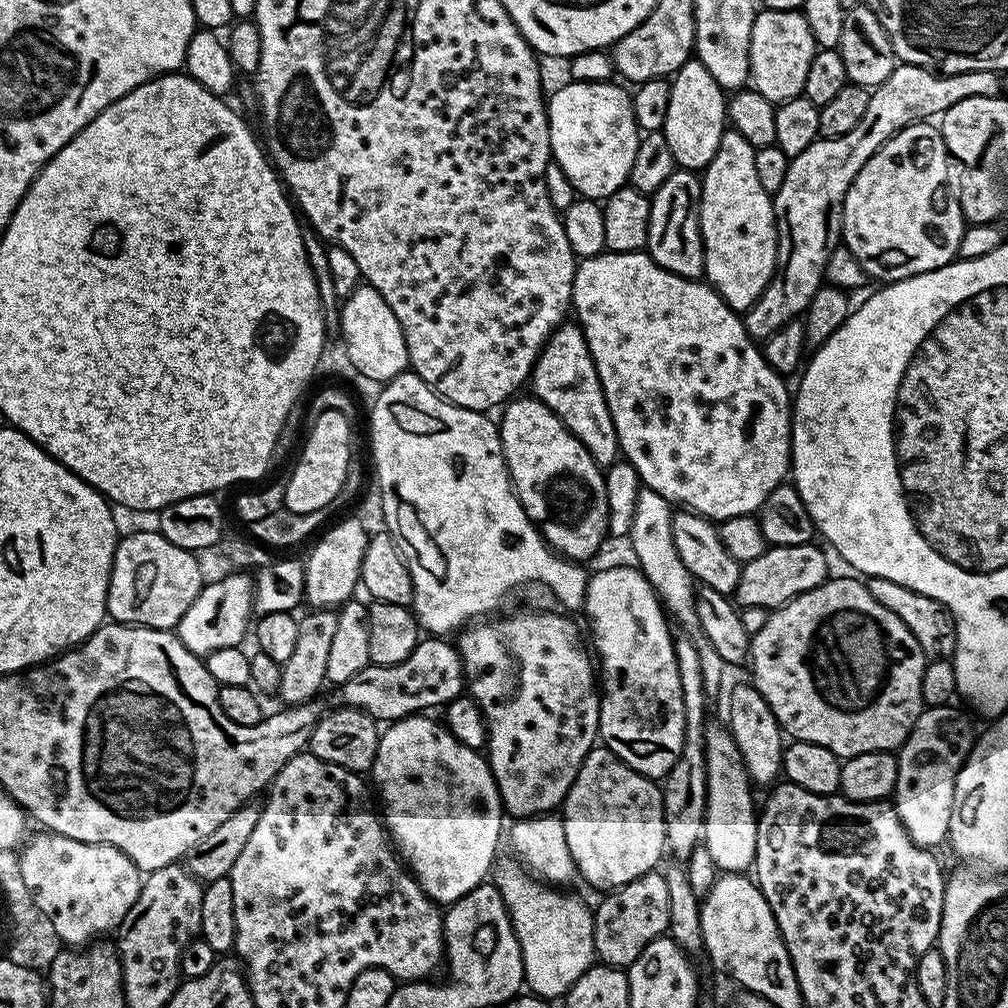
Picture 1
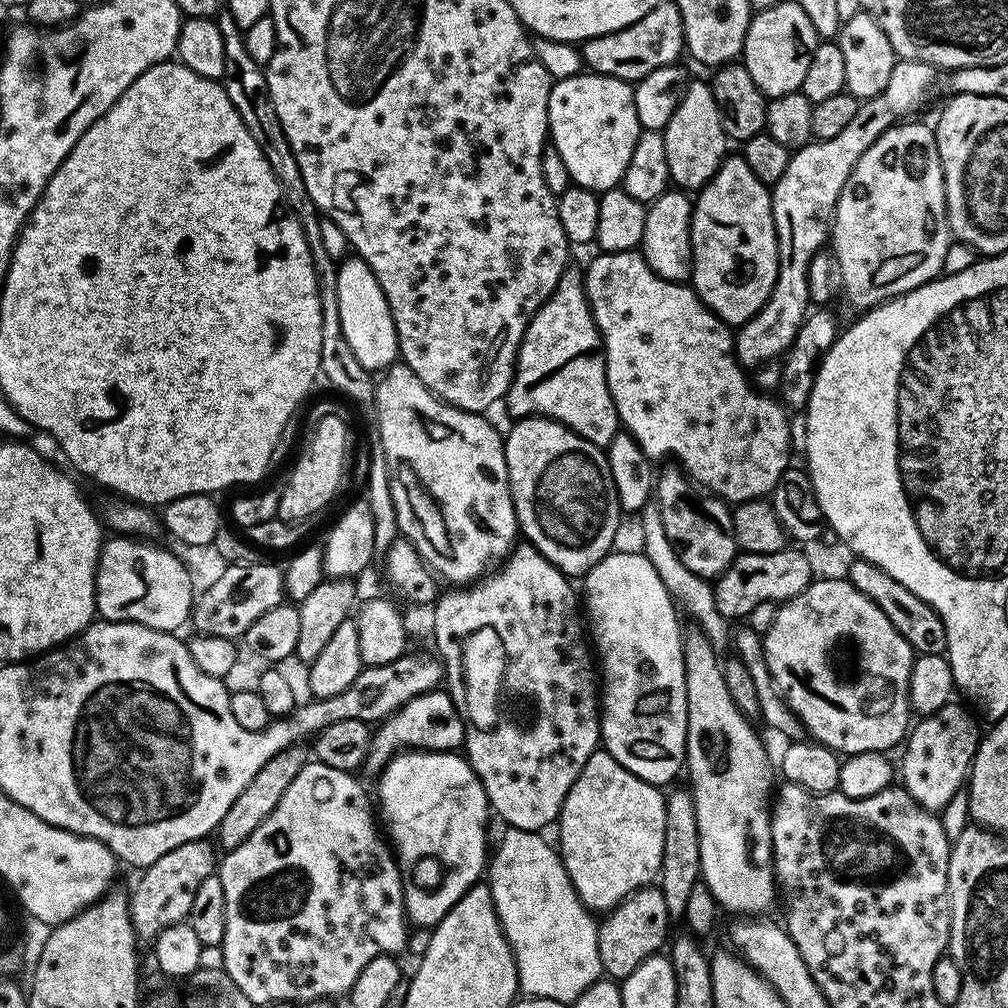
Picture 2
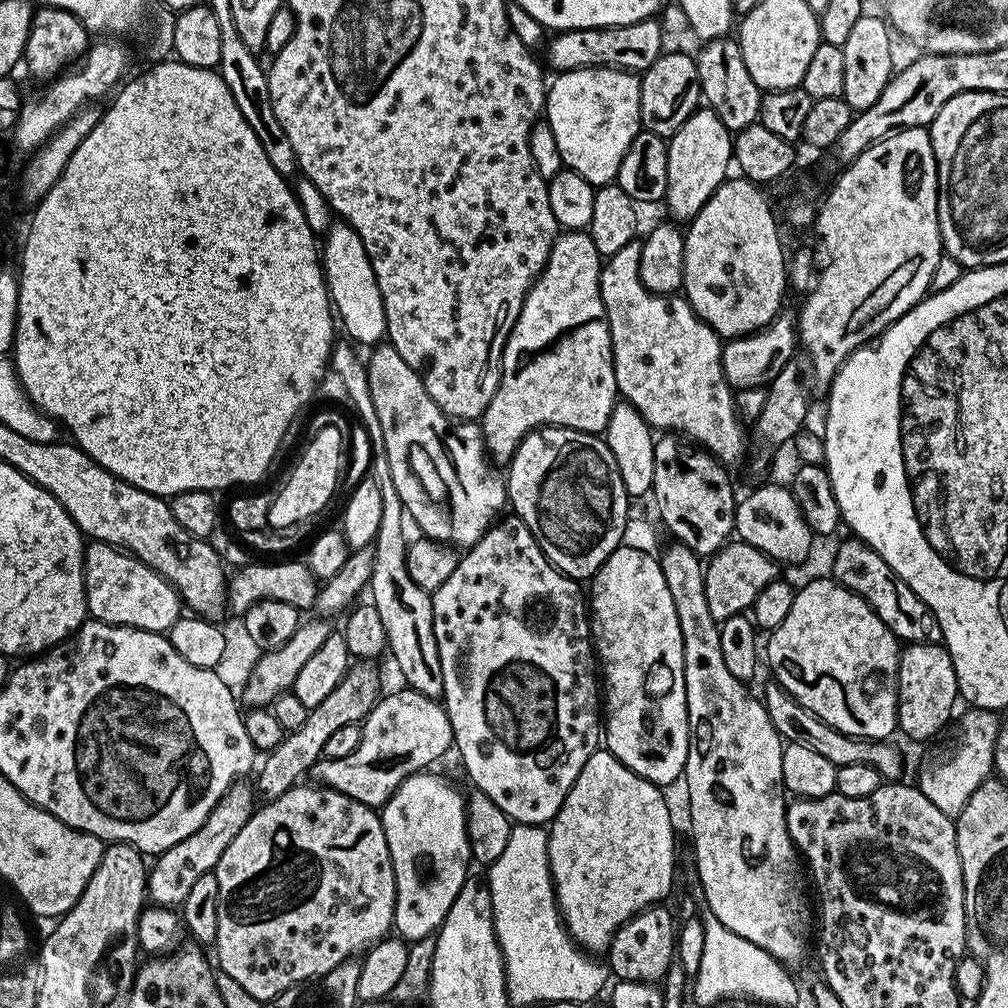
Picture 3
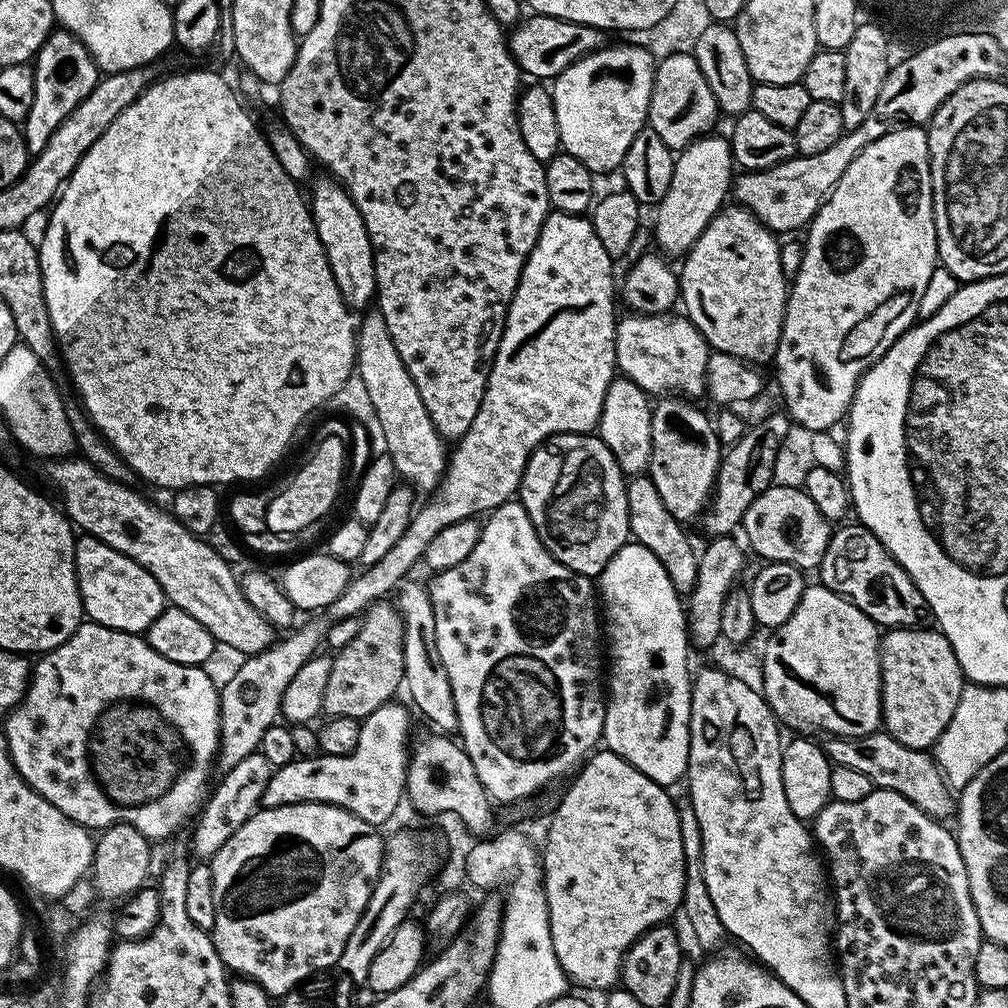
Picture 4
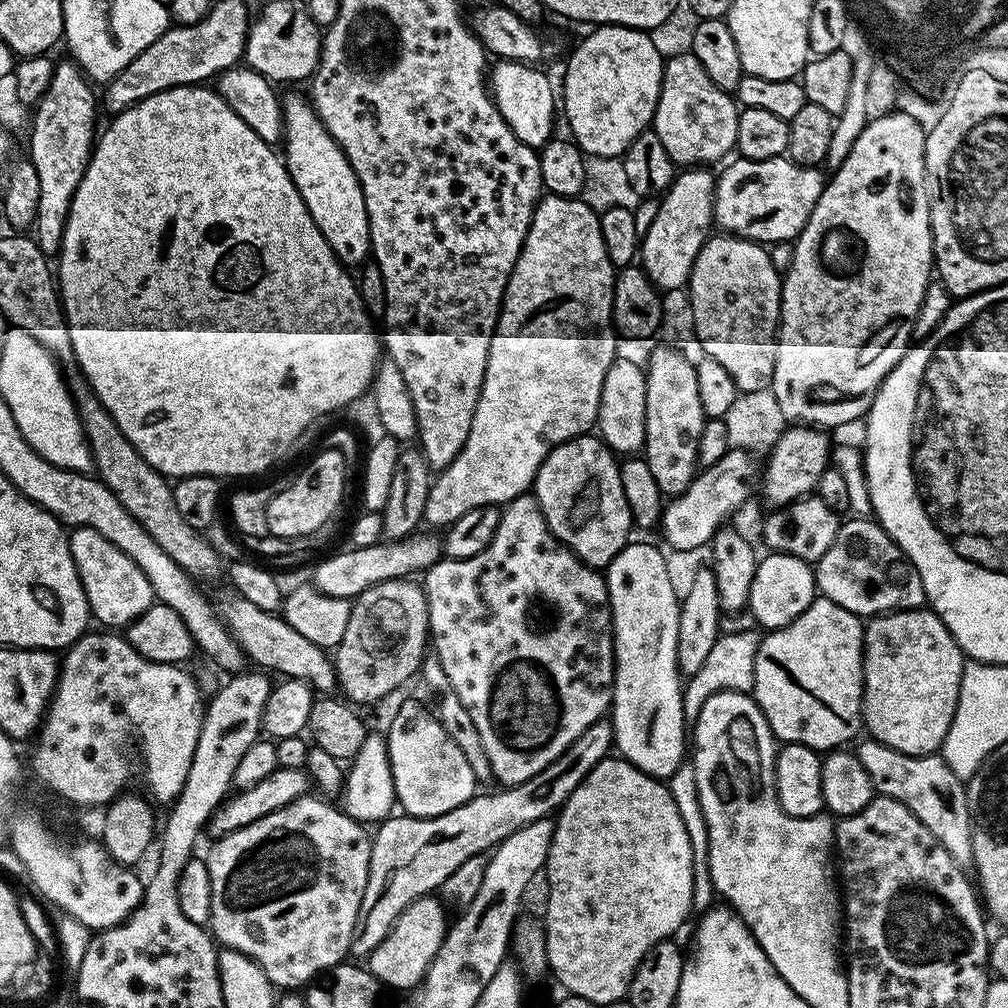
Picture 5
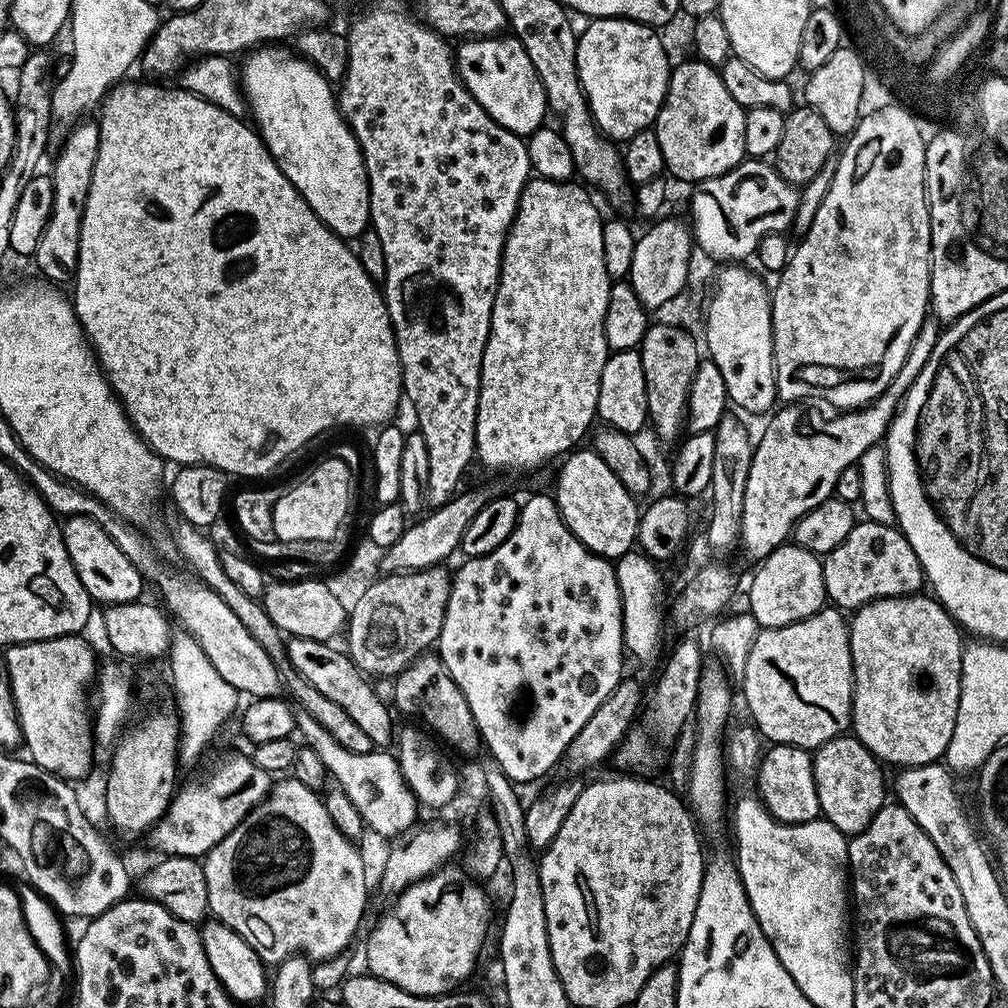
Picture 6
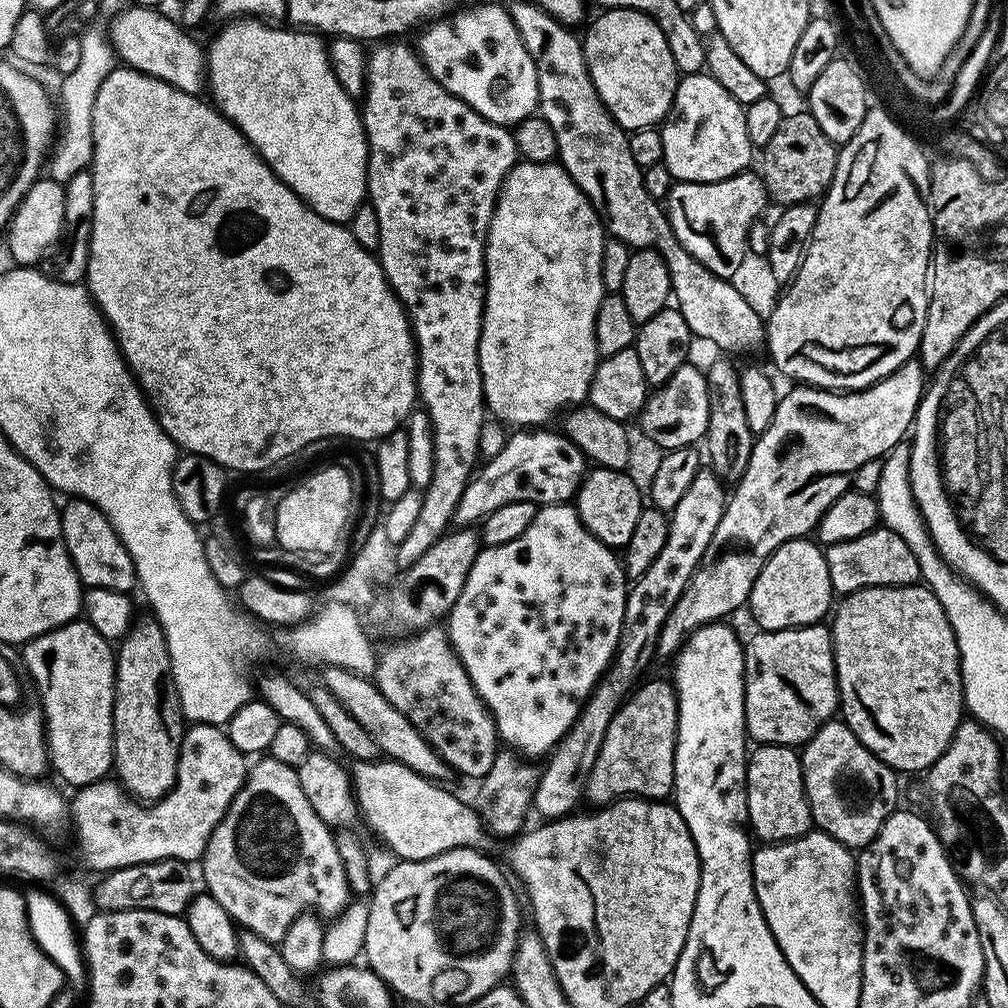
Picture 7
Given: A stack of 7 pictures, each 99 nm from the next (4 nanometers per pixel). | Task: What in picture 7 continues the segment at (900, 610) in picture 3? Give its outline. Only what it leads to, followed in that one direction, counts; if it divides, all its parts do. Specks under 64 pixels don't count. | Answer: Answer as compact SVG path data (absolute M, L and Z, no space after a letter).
M877 526L858 538L827 545L824 548L824 557L830 570L832 591L836 594L847 594L878 586L897 588L915 584L920 580L918 558L914 558L914 550L910 550L910 546L906 546L906 542L898 538L898 534L883 526Z

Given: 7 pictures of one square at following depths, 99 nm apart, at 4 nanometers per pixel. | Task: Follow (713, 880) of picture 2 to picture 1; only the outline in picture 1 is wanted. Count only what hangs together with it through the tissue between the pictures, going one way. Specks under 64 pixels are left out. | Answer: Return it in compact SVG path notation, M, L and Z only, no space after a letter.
M709 723L704 729L704 757L708 775L708 797L704 819L703 844L710 850L721 873L747 873L756 858L758 804L752 801L754 785L740 757L738 746L727 727Z

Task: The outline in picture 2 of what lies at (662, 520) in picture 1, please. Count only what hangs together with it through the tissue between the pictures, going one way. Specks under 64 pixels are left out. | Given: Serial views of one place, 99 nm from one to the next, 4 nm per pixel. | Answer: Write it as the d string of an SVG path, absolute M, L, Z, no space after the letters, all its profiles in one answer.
M650 502L640 511L639 520L644 530L643 553L652 566L658 570L658 576L667 592L671 594L673 601L694 620L703 632L710 638L710 644L714 646L717 654L724 653L730 646L730 624L717 610L716 595L713 585L703 576L698 576L688 570L682 563L680 556L673 548L673 544L666 536L666 530L662 523L660 508L654 502Z

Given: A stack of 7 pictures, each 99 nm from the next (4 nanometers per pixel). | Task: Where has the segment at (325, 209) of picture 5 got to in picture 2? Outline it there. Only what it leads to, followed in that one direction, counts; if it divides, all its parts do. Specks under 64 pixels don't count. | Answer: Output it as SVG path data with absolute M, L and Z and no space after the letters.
M352 254L339 261L336 272L338 316L341 318L342 334L346 342L350 344L361 366L372 374L388 369L391 364L397 363L400 347L392 311L378 278L374 278L374 270L370 270L366 261Z

